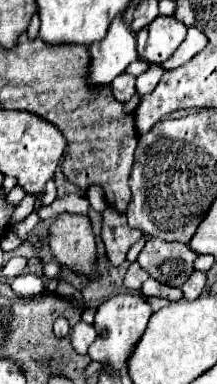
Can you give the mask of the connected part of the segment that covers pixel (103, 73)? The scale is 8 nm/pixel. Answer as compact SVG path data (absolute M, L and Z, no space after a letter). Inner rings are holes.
M124 16L110 24L110 32L106 34L106 38L90 46L90 56L92 60L88 82L94 86L110 84L118 74L126 70L128 64L138 60L136 38L124 24Z

